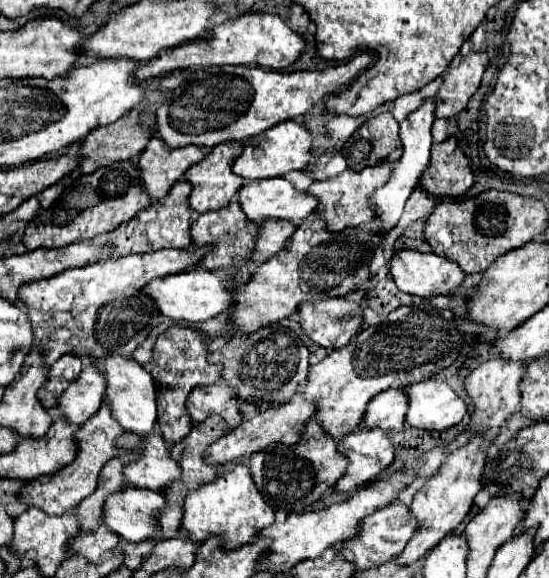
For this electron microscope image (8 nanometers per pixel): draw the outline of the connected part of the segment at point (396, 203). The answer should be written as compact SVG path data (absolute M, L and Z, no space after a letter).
M430 97L426 99L416 111L412 111L402 123L400 123L400 139L404 143L404 153L400 157L400 165L396 165L394 173L392 173L392 179L380 187L370 203L374 205L376 213L378 213L378 219L382 219L388 227L394 227L402 215L402 209L404 209L404 203L406 199L412 195L414 187L418 185L418 179L420 175L424 173L424 169L428 167L430 163L430 147L432 147L432 123L434 123L434 109L436 109L436 97Z

